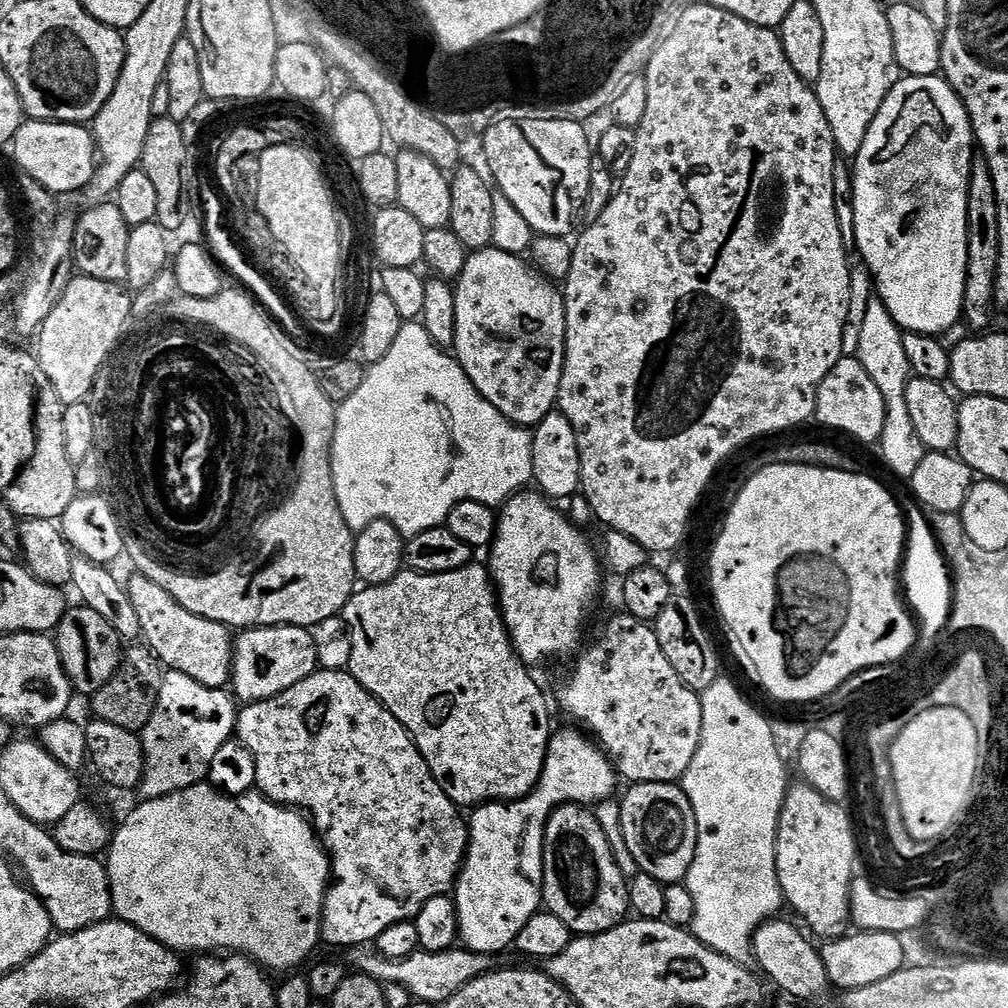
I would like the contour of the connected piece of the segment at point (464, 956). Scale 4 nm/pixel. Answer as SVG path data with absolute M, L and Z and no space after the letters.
M463 946L445 952L421 950L410 954L410 958L401 960L388 960L375 950L352 950L347 956L349 960L347 963L357 973L379 980L385 986L397 984L397 989L411 992L415 1001L421 1000L424 1004L440 1004L440 1006L447 1005L448 1000L454 998L454 994L458 994L458 990L470 986L470 982L482 978L494 968L493 957L489 953L471 952L469 948Z

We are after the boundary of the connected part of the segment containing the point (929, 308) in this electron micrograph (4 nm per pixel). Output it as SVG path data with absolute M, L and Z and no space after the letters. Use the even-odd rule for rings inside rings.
M943 75L909 76L896 81L886 102L882 104L870 130L864 139L862 150L854 157L854 173L852 174L852 209L854 218L852 228L856 232L856 244L876 279L875 291L884 300L888 313L900 328L908 334L939 337L940 332L948 332L956 323L961 323L964 314L964 299L966 298L968 282L968 195L971 193L972 148L974 152L974 133L972 120L968 117L966 106L960 100L959 94L949 86Z

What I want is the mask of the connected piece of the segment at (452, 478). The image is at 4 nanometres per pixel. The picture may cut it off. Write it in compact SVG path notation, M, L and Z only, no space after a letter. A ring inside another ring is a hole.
M401 323L398 338L388 347L387 352L373 363L376 365L367 369L362 386L358 388L357 393L350 398L346 398L339 405L336 414L336 434L332 440L332 473L334 474L338 504L353 533L359 534L362 530L366 530L366 526L370 526L376 520L388 520L406 538L411 538L422 534L422 530L430 530L431 528L447 525L448 515L462 502L473 500L474 502L500 506L511 500L521 490L529 487L530 481L534 476L533 433L527 427L516 424L501 414L476 389L474 382L468 377L466 370L461 366L455 355L448 353L447 356L444 352L447 351L432 340L423 323Z

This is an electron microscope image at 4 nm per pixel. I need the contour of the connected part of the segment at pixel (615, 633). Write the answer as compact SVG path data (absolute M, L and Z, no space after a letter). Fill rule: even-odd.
M621 614L621 616L616 616L609 622L608 629L604 632L604 637L593 648L587 648L585 647L575 657L575 660L577 659L576 665L573 666L572 673L568 676L568 681L560 688L561 710L572 719L569 721L575 722L581 729L587 730L595 737L600 747L612 757L617 771L623 779L625 776L628 782L638 784L671 784L679 781L686 774L688 767L694 762L696 752L700 749L700 740L704 736L704 711L702 710L702 702L699 695L693 692L691 688L685 686L682 678L678 678L674 666L670 666L666 654L662 654L662 646L656 637L655 627L651 623L639 620L633 616Z

